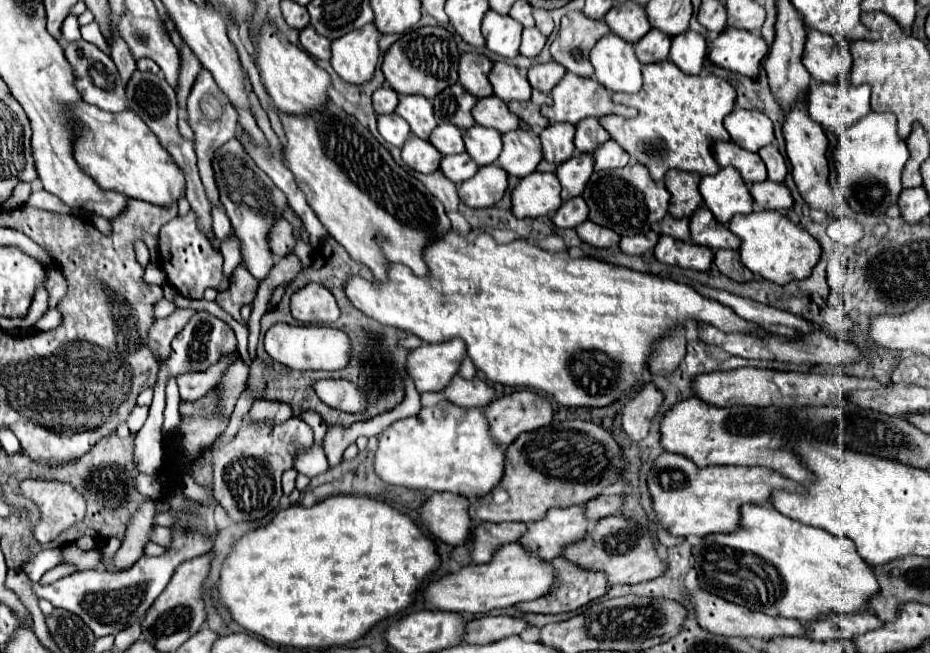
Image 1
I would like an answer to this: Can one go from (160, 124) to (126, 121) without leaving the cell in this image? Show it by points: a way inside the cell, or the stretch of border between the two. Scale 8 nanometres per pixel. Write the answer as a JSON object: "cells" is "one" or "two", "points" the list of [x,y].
{"cells":"two","points":[[128,109],[134,111],[146,123],[152,130],[152,133],[156,134],[162,147],[172,155],[174,161],[180,166],[186,178],[186,194]]}

